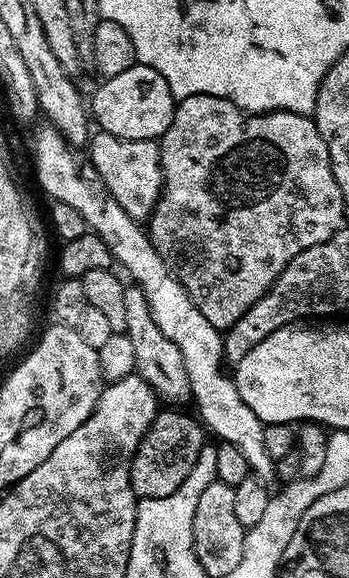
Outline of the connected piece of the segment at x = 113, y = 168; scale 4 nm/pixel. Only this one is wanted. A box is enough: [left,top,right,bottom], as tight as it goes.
[86,131,164,223]

